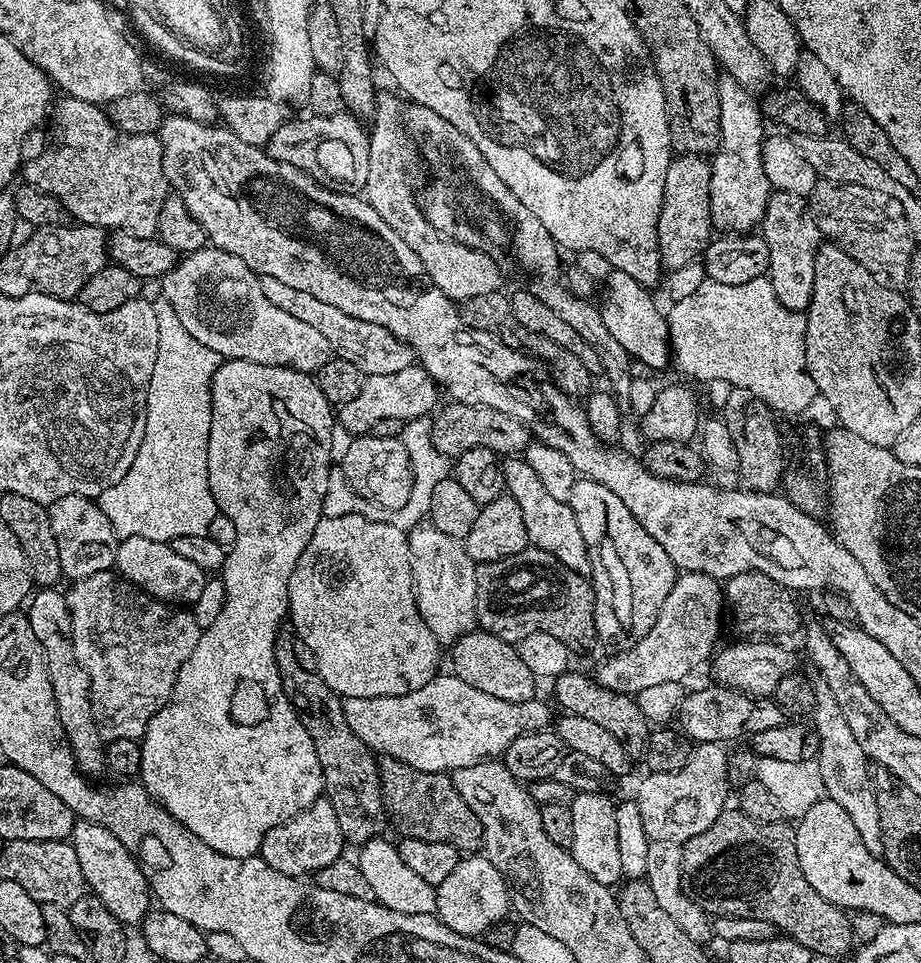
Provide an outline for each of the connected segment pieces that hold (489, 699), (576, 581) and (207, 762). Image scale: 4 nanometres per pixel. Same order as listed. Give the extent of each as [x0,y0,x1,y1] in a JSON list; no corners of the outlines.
[[344,674,554,773],[476,552,597,653],[139,360,334,858]]

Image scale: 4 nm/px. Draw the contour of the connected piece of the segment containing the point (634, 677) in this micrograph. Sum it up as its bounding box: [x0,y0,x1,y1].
[595,572,726,697]

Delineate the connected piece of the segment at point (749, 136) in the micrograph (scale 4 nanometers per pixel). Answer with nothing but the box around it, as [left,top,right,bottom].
[710,75,770,234]

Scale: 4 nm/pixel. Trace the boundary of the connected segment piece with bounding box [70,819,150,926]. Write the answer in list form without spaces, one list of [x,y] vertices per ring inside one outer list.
[[[77,819],[72,827],[70,843],[74,846],[74,854],[78,854],[78,866],[82,866],[87,891],[97,896],[102,906],[106,906],[106,910],[110,910],[110,914],[114,914],[121,924],[139,925],[150,911],[150,889],[140,863],[133,858],[130,850],[126,850],[126,846],[122,846],[122,842],[118,842],[118,838],[106,830],[106,826],[81,819]]]

